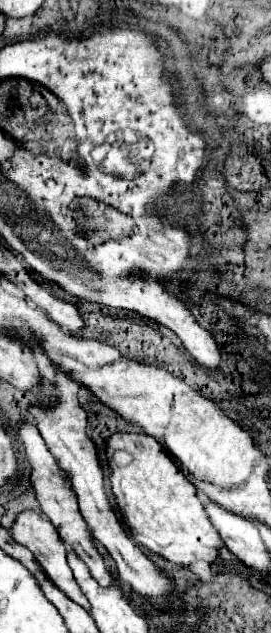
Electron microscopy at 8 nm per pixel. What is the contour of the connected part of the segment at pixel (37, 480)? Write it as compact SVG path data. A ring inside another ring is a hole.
M21 423L19 425L19 441L25 445L25 453L27 453L27 461L31 463L33 471L31 471L31 483L33 483L33 489L37 493L37 501L41 505L41 511L49 517L49 521L53 523L53 527L57 529L61 541L73 551L77 553L79 559L85 561L85 565L89 567L93 579L97 579L97 583L101 587L109 587L115 579L115 573L109 571L109 567L105 565L101 553L97 551L95 543L93 543L93 533L87 525L87 521L83 519L81 511L79 511L79 505L77 505L77 495L75 491L71 489L71 483L69 483L69 475L59 467L57 459L51 455L49 447L45 445L41 433L37 431L37 427L31 427L29 423Z

